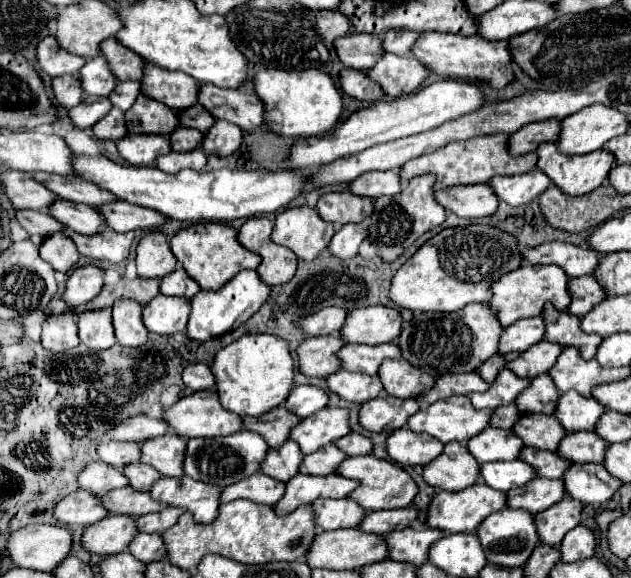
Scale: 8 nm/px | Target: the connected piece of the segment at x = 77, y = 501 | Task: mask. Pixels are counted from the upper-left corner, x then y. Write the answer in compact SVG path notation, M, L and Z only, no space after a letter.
M77 490L75 494L69 494L53 510L53 518L63 526L89 526L105 516L107 510L99 506L99 498L87 490Z

